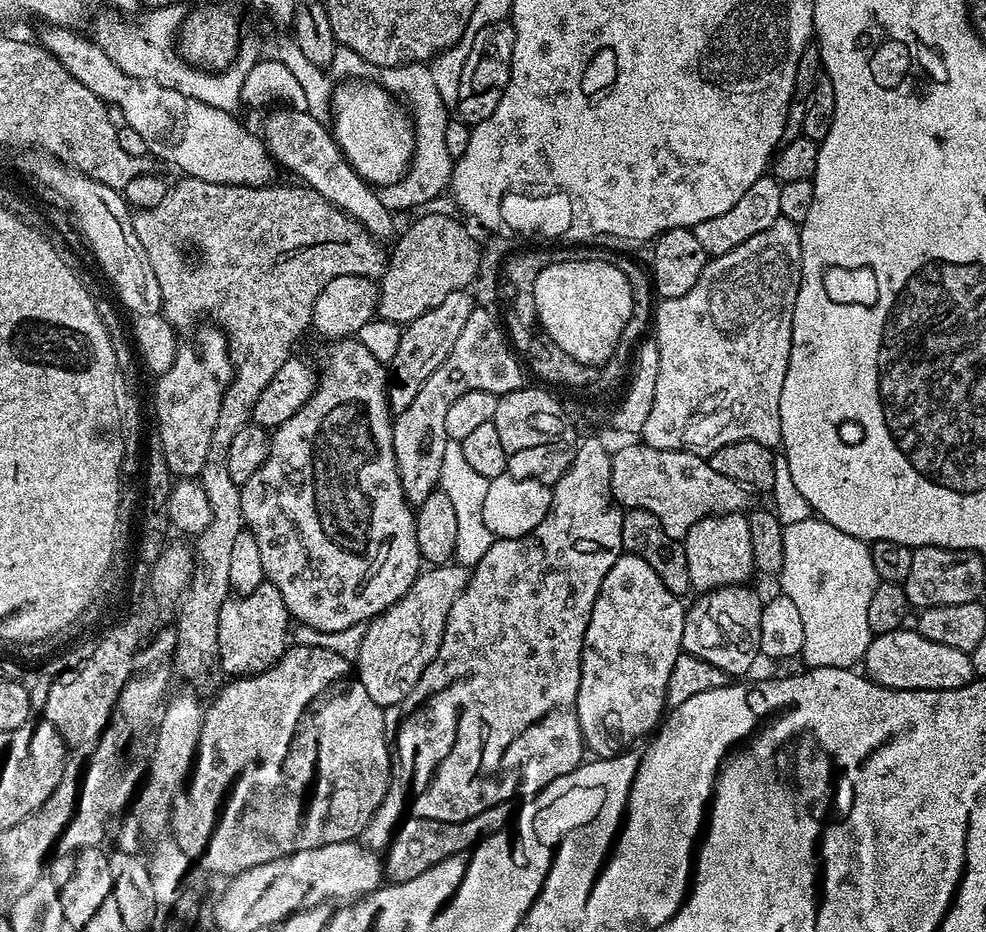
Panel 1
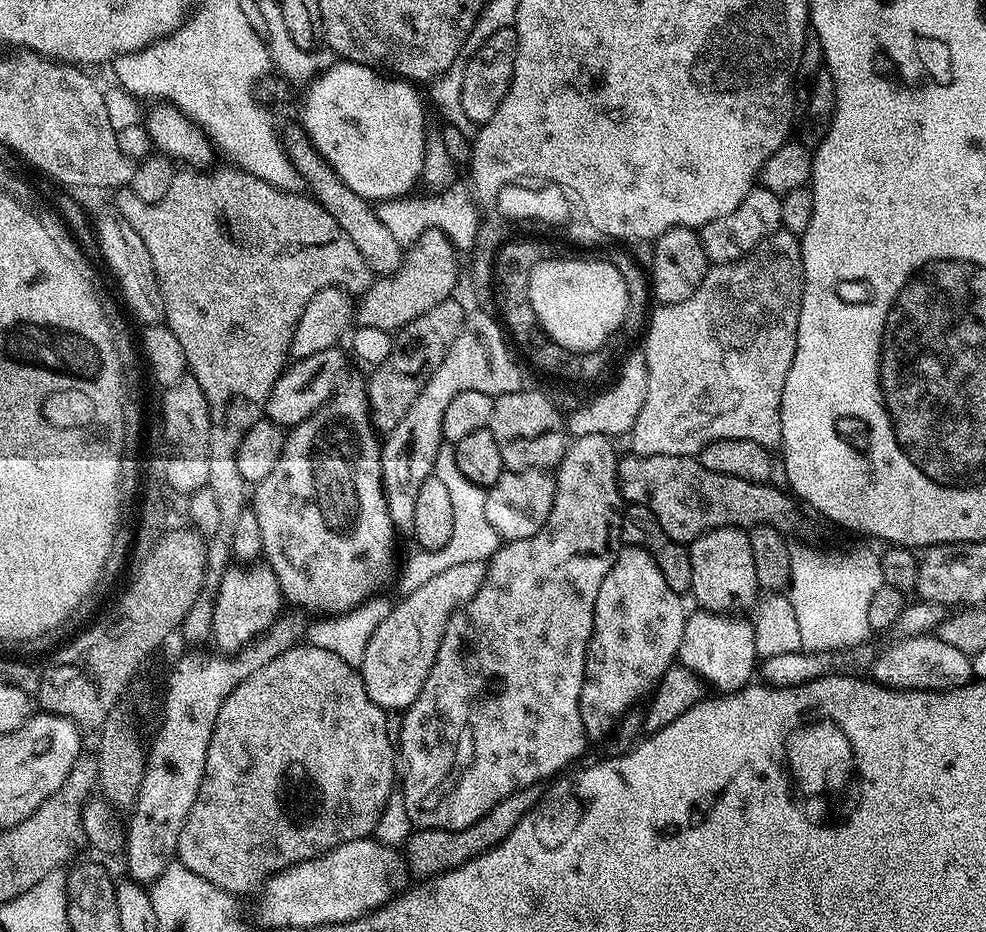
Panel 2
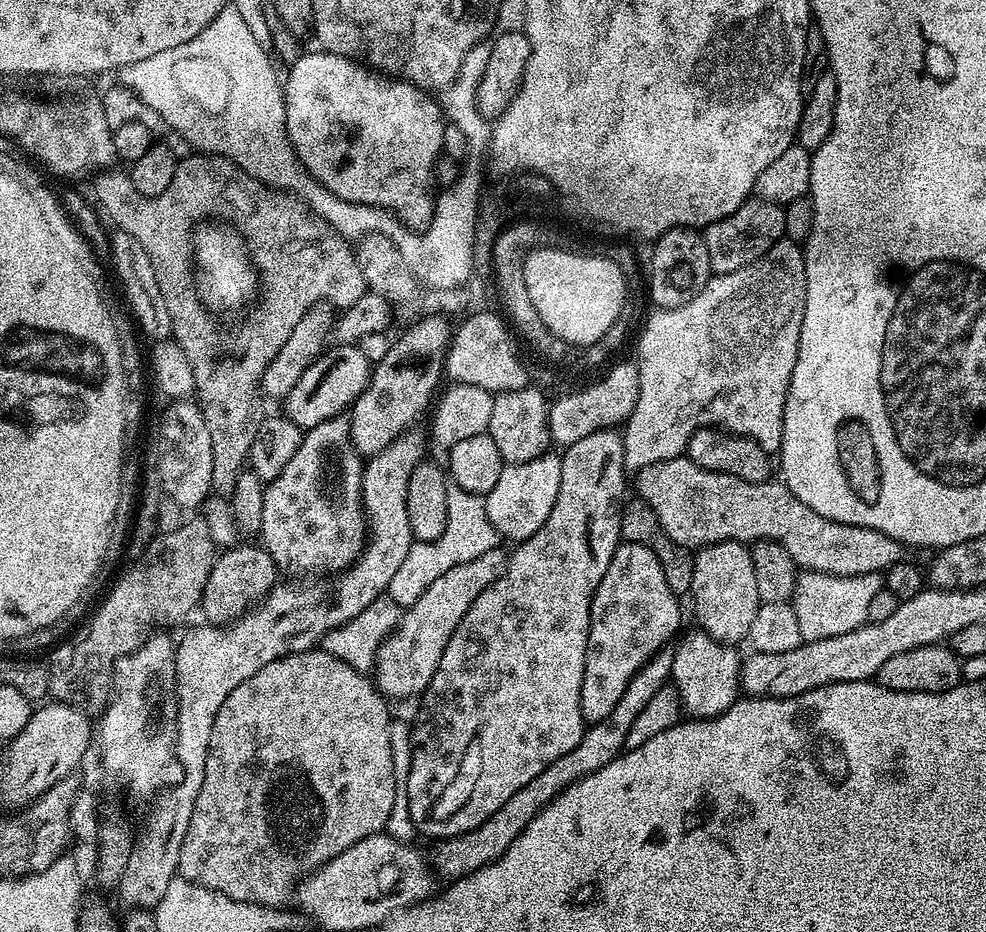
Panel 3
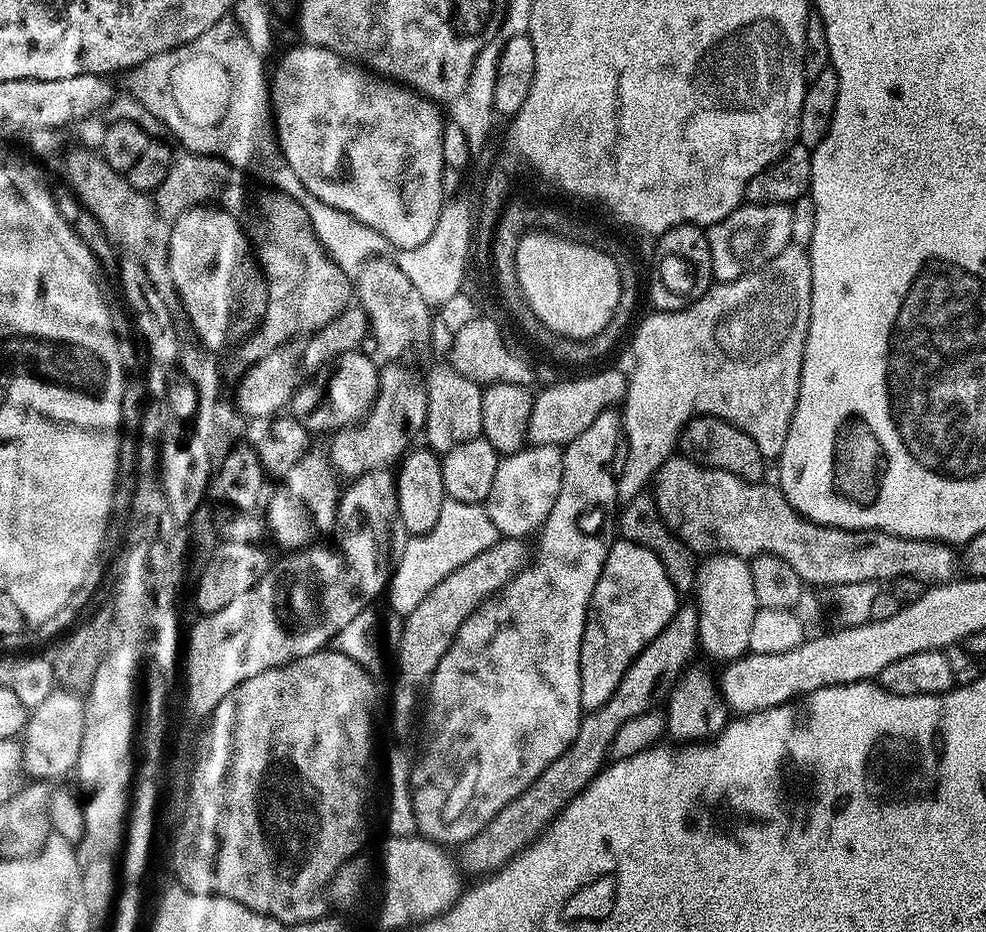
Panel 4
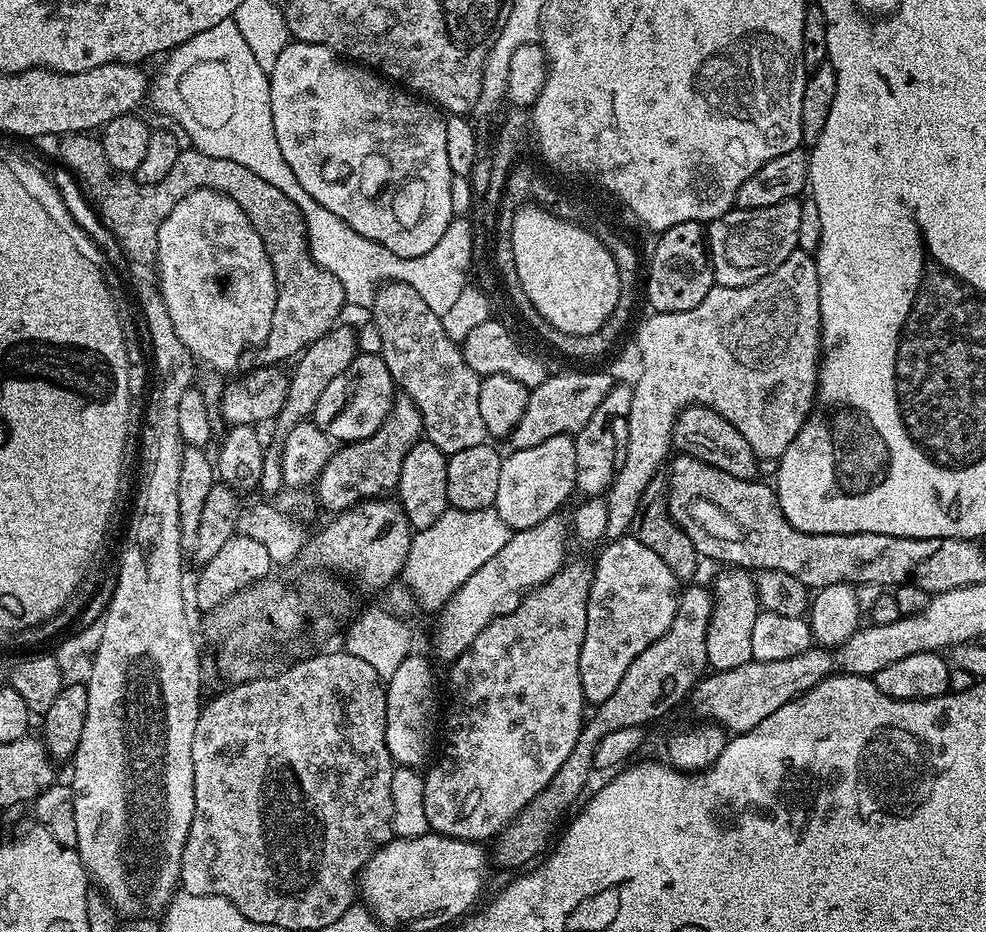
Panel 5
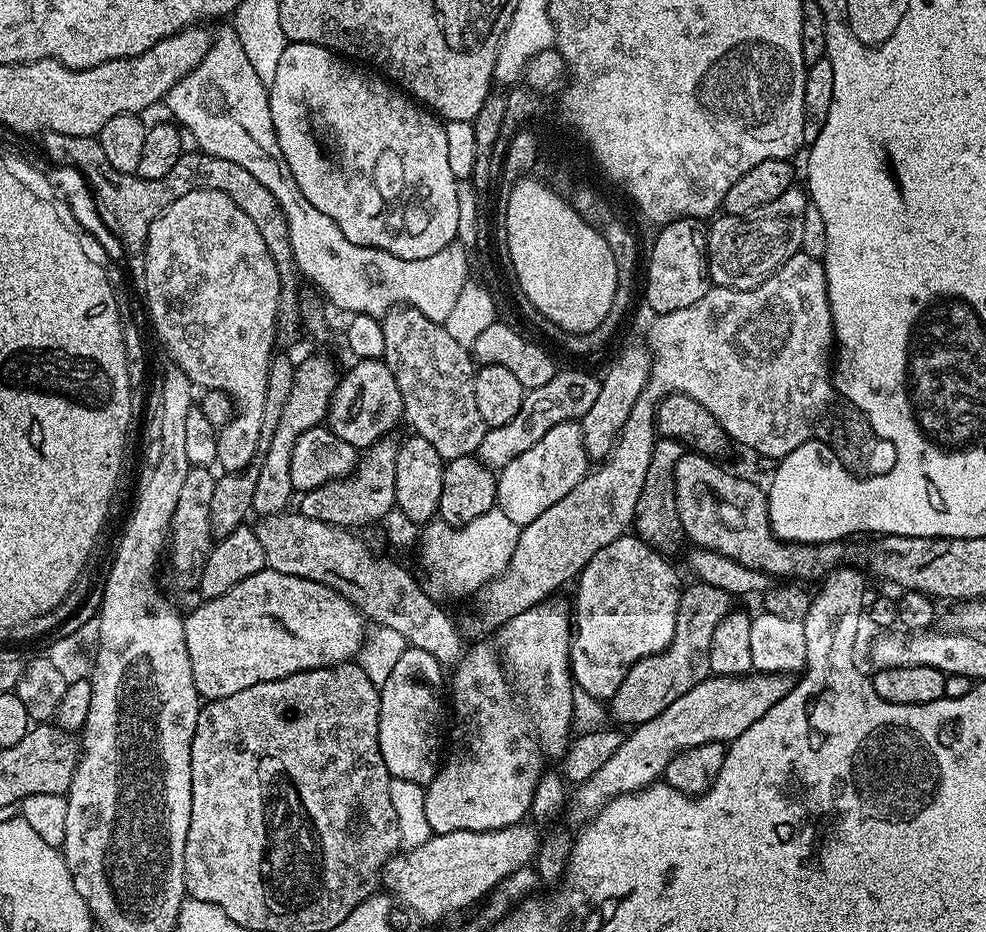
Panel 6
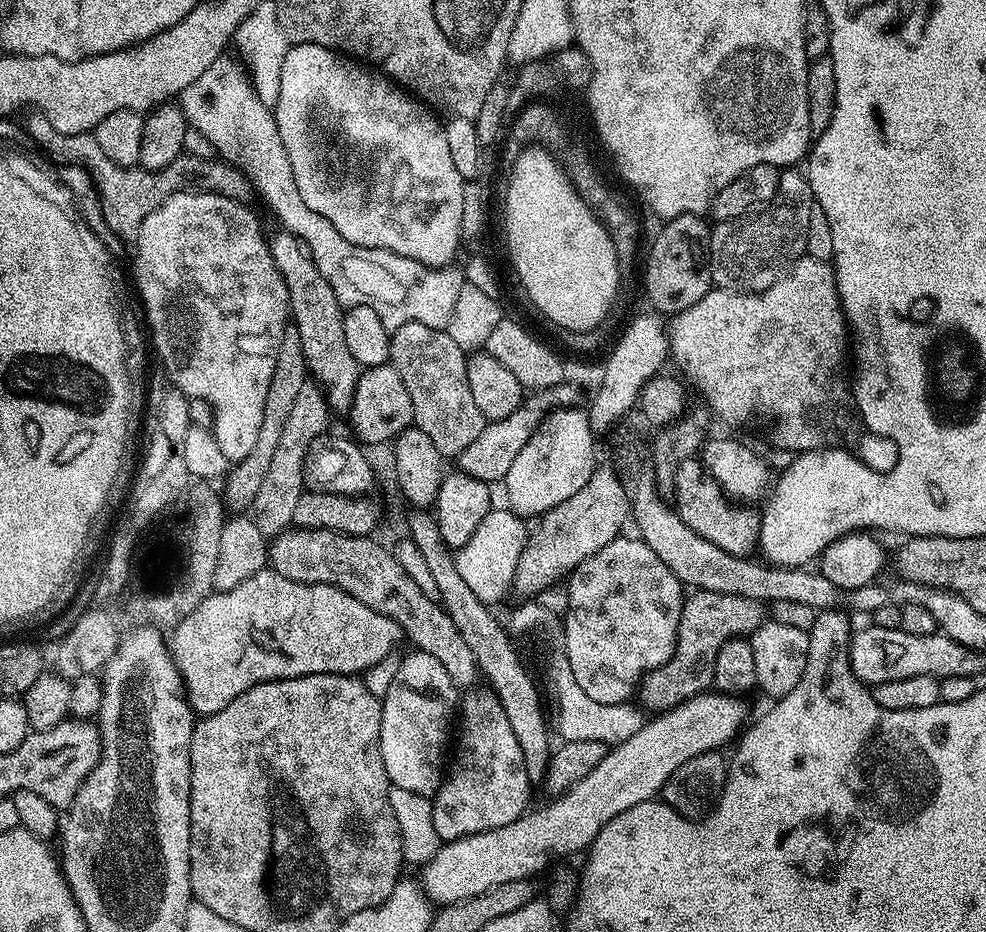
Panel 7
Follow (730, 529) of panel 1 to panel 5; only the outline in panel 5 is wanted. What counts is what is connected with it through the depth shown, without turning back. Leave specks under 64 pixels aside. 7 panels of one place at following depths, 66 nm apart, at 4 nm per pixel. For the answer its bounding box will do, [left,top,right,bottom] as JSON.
[706,567,761,672]

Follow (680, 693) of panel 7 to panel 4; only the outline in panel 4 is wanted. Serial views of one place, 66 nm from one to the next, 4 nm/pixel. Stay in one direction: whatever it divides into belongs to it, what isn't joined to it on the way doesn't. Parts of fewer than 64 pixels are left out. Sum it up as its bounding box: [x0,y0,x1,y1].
[458,603,699,878]

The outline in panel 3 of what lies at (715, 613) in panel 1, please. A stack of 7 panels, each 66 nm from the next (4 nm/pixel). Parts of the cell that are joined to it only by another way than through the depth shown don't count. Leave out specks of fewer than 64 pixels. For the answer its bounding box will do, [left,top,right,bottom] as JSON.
[671,630,742,720]

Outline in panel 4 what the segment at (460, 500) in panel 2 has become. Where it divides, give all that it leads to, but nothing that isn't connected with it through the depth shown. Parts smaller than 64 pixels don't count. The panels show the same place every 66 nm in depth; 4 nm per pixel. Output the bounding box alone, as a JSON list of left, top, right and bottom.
[386,498,501,617]

